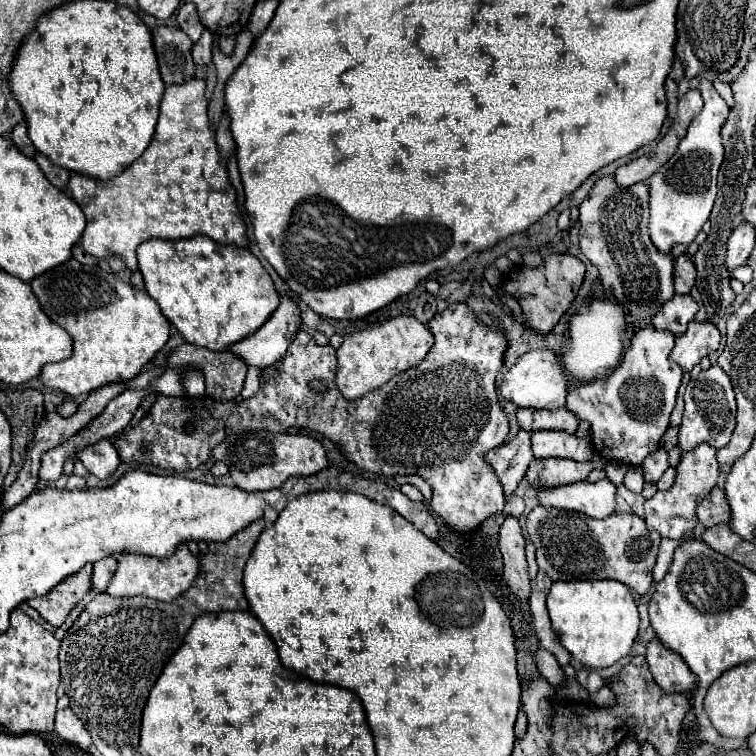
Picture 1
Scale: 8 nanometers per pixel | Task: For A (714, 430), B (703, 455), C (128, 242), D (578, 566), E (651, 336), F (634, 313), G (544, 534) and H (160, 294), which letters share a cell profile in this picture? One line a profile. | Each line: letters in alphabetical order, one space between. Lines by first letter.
A
B
C
D G
E
F
H

